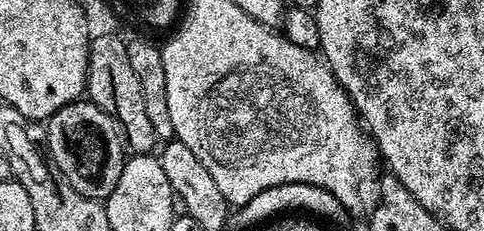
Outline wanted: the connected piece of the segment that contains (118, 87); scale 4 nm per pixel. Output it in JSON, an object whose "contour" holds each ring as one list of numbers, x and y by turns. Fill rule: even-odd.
{"contour":[[115,33,90,39,90,67,86,73,86,94,89,101,95,102,104,112,114,117,114,121,118,123,124,135,125,145,134,154,150,154,159,139,148,121,148,111,144,109,144,88,140,88,140,79,136,77,136,71,128,61,128,45,125,41,121,42,119,38]]}

